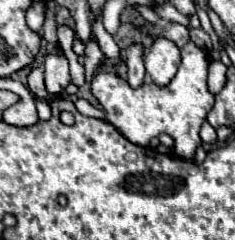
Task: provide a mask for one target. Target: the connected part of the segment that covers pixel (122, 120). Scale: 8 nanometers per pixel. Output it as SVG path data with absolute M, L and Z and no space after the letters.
M186 43L182 49L182 63L174 79L158 87L154 83L144 83L138 89L130 87L130 83L112 71L100 71L91 81L91 92L104 107L106 119L116 123L116 127L136 145L148 145L148 141L160 133L168 133L178 141L178 157L194 159L196 147L202 143L200 127L202 119L206 119L208 111L214 105L214 99L206 87L210 59L208 52L196 43Z

